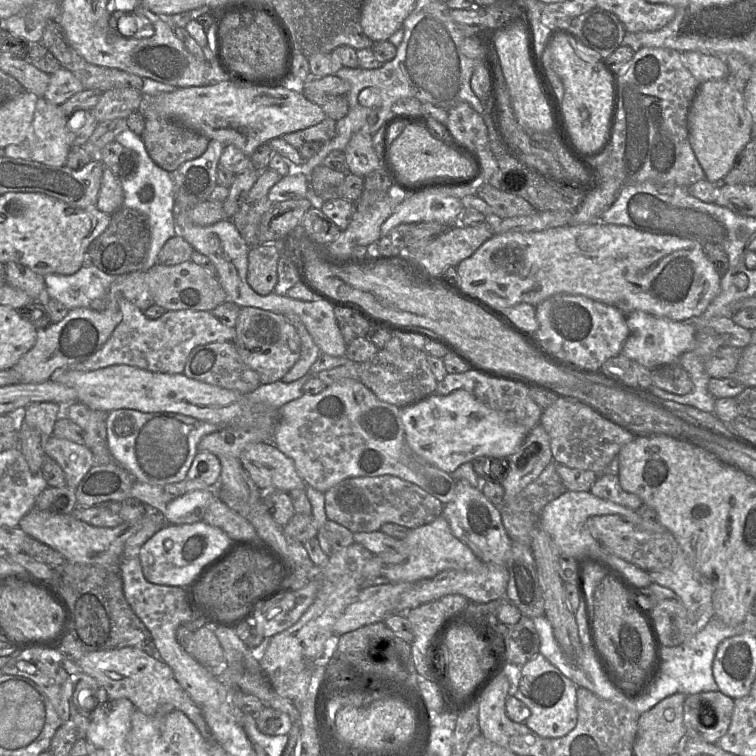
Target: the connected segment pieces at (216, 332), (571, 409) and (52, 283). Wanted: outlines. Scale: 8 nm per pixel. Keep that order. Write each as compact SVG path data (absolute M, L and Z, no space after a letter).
M120 298L122 320L108 341L90 358L70 368L94 371L113 365L128 365L151 372L183 374L190 353L198 346L215 342L234 342L235 328L223 325L209 311L166 311L158 319L149 319L144 311Z
M558 395L555 402L543 410L540 423L550 437L551 452L556 463L590 470L597 475L605 472L620 449L635 437L585 402L564 395Z
M94 265L82 266L72 275L49 274L43 277L46 298L61 302L68 310L90 308L102 311L107 306L107 295L116 276Z

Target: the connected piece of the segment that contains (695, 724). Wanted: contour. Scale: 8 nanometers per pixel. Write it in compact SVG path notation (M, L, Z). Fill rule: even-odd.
M701 692L686 697L683 722L686 739L716 744L730 726L735 700L722 692Z

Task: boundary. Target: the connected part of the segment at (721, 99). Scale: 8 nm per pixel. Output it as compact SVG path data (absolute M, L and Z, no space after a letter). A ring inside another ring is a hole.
M727 78L701 83L688 112L688 134L705 178L723 183L724 177L746 144L753 138L753 121L742 92Z

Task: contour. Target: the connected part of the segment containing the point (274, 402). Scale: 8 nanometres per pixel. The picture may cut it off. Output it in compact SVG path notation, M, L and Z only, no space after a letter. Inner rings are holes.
M309 372L294 382L286 383L281 380L265 383L246 396L251 403L267 404L279 410L285 404L303 396L305 383L314 376Z

